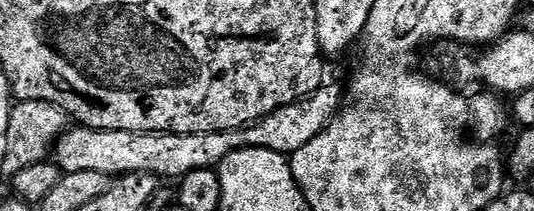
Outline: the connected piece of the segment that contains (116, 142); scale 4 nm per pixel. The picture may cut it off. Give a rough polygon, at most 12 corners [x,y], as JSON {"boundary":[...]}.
{"boundary":[[324,85],[250,127],[217,133],[63,131],[63,175],[182,180],[231,151],[288,157],[341,110]]}

